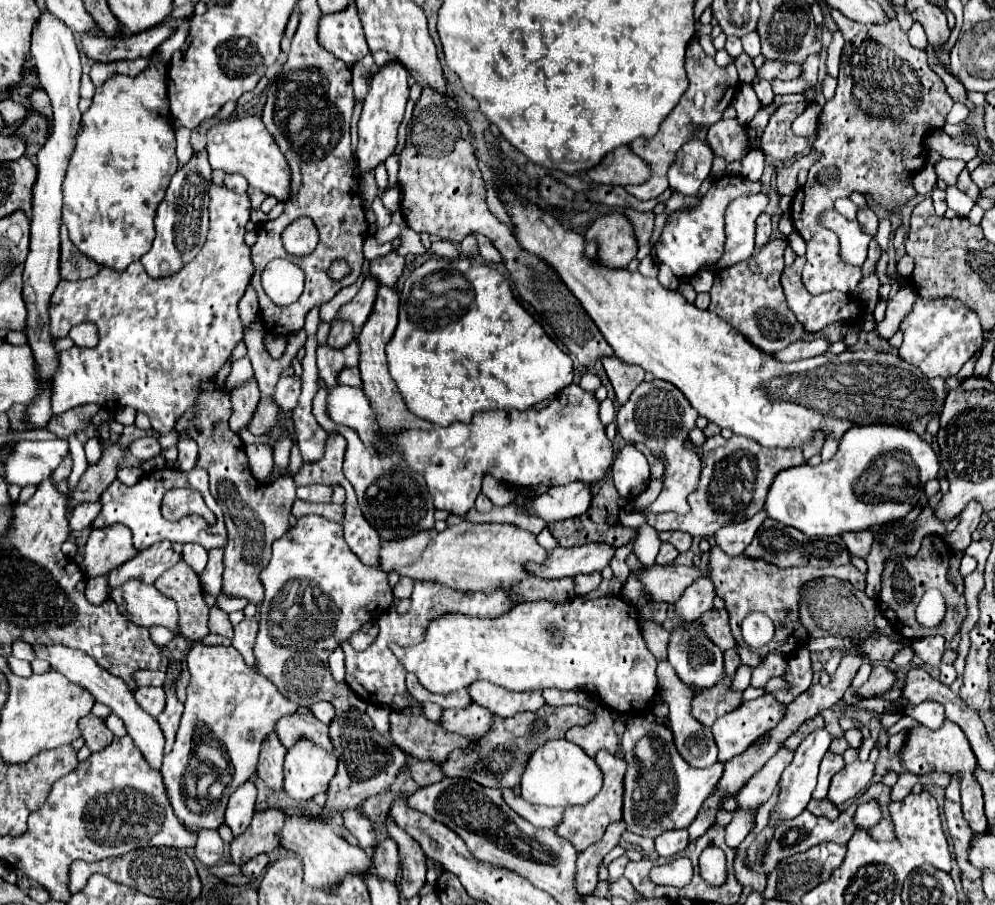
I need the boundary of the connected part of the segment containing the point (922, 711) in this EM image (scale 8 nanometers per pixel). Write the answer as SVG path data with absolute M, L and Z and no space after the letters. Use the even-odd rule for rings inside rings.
M924 701L920 705L908 705L904 709L904 715L916 719L920 725L932 731L944 723L944 709L940 703L934 703L934 701Z

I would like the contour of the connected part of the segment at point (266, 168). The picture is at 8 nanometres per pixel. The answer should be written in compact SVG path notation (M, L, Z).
M258 117L228 119L212 125L206 133L206 153L212 169L220 169L224 173L240 173L248 179L248 185L262 189L266 195L274 195L278 201L288 199L290 167Z

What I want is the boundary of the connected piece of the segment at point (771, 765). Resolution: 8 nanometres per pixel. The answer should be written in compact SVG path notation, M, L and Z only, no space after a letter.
M780 748L768 761L768 765L752 777L752 783L748 781L740 789L740 793L736 795L738 805L746 809L746 807L758 807L758 805L766 803L770 799L774 787L778 785L778 779L780 779L782 771L791 763L793 756L794 751Z

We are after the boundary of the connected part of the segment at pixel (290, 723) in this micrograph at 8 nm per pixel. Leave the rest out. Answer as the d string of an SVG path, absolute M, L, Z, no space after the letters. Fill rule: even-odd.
M292 713L288 717L280 717L274 731L284 747L292 747L300 737L308 737L326 751L334 753L332 741L328 737L328 727L320 723L312 713Z

